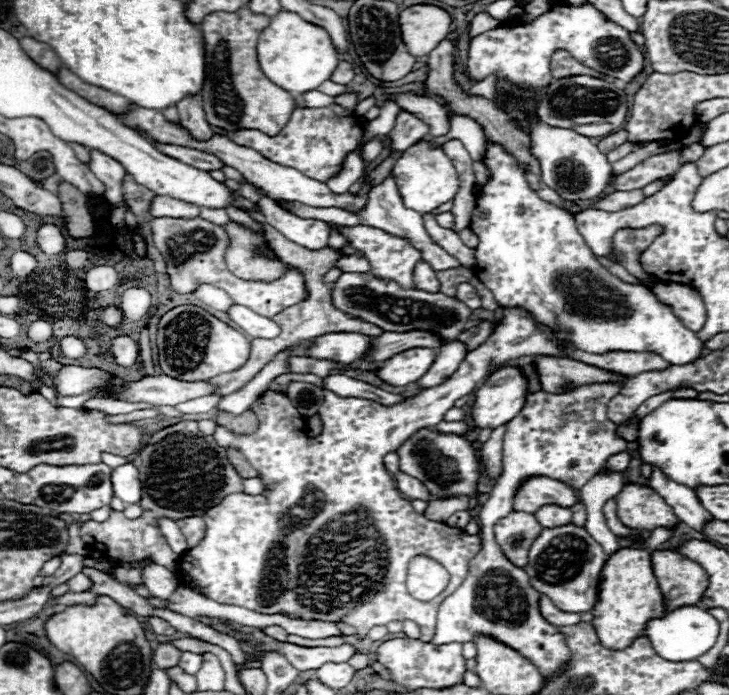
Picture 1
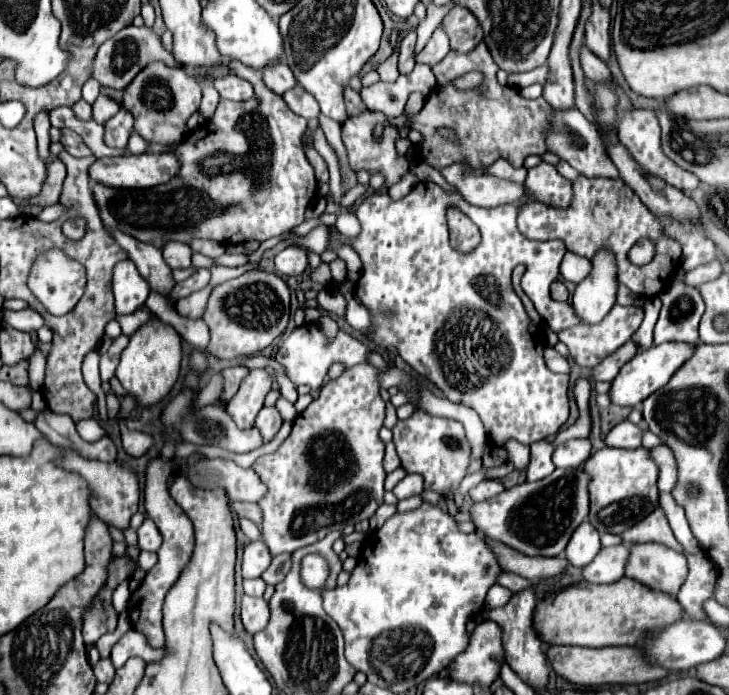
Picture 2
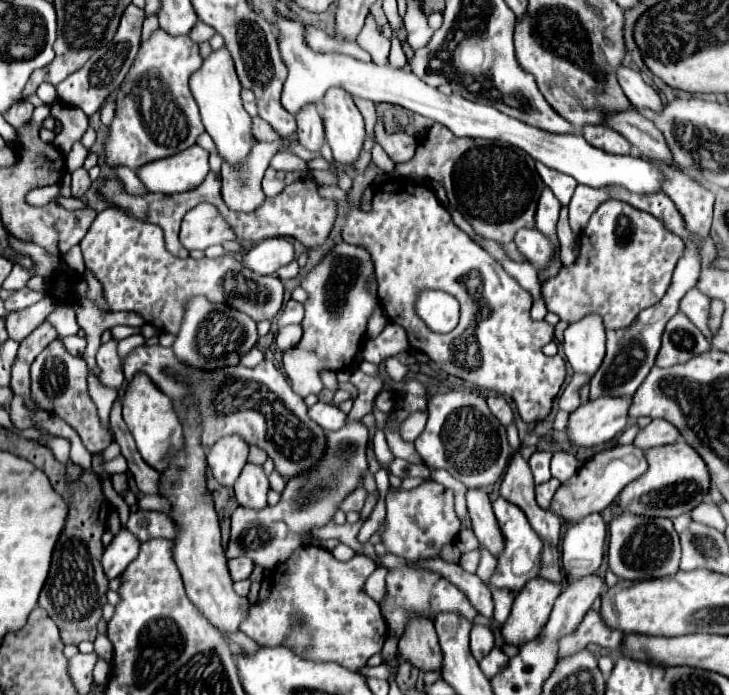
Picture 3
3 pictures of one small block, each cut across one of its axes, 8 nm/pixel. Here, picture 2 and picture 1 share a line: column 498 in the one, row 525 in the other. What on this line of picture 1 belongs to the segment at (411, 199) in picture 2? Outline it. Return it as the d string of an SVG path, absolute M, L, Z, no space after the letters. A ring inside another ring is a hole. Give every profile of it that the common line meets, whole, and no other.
M508 307L502 309L504 322L512 324L499 324L478 350L472 350L464 358L456 374L452 374L440 386L426 388L420 394L410 396L396 406L384 406L364 398L340 398L332 392L324 392L324 402L318 410L322 418L322 432L318 434L319 437L308 438L304 432L304 418L300 418L298 410L292 406L288 396L282 392L268 390L252 404L252 410L256 412L260 422L256 432L246 436L234 436L232 432L222 431L220 428L218 430L217 427L213 438L218 445L226 449L232 446L240 450L244 458L252 464L252 468L260 472L260 478L264 480L268 490L260 496L248 496L242 492L228 494L218 506L208 510L204 514L206 534L198 546L190 548L180 556L180 570L188 574L196 586L202 588L202 594L206 598L216 600L220 604L234 604L256 612L284 614L302 620L346 622L358 630L366 630L376 624L386 624L392 620L414 620L422 628L422 642L430 642L436 626L438 606L466 578L470 570L470 560L480 552L480 536L466 534L464 530L450 528L442 522L432 522L416 514L412 502L402 498L394 478L388 474L384 466L384 456L392 450L398 450L398 446L404 444L420 428L436 426L444 418L446 410L450 410L458 398L470 394L492 366L498 366L510 358L536 356L536 354L570 356L578 362L620 374L624 378L634 378L642 372L664 370L670 366L668 362L664 362L664 358L652 352L588 354L576 348L564 350L562 346L552 342L548 338L548 330L536 326L534 320L524 310ZM416 554L428 554L430 558L438 560L450 574L450 584L444 590L444 594L438 596L438 600L416 602L406 590L408 562Z

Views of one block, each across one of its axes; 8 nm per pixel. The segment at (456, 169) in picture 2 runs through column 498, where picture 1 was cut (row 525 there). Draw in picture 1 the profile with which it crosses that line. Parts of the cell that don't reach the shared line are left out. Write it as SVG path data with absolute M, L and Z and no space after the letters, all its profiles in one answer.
M202 516L184 518L184 520L180 520L180 522L178 522L178 526L180 526L182 534L186 536L186 540L188 540L188 546L190 546L190 548L192 548L192 546L196 546L196 544L202 540L204 532L206 532L206 524L204 524Z

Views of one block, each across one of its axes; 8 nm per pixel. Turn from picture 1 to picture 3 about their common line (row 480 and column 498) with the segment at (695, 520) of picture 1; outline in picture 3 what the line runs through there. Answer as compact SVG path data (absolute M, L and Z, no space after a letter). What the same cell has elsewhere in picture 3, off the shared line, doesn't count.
M494 648L490 654L484 656L484 660L480 662L480 668L482 668L484 676L492 678L492 676L496 676L500 670L504 670L504 664L508 664L508 660L510 660L510 658L508 658L500 648Z

